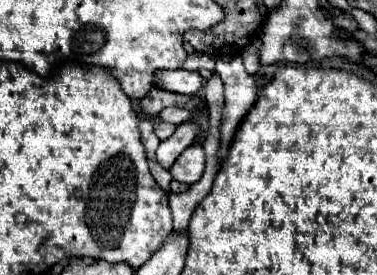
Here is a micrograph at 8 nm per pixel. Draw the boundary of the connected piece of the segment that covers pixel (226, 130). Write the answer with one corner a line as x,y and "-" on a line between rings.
224,55
217,59
215,71
225,83
225,109
223,109
223,125
221,125
221,159
227,153
227,147
231,143
231,137
243,119
243,115
249,111
249,107
257,99
255,79
244,70
240,55

